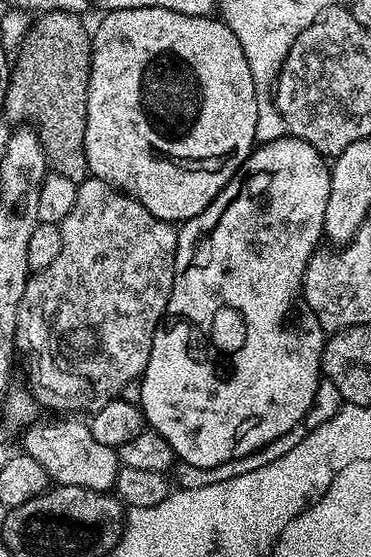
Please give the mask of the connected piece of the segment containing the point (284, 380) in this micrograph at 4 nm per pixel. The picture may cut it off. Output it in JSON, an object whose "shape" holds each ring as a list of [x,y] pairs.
{"shape":[[[285,134],[281,140],[253,147],[244,160],[244,165],[230,178],[230,182],[216,196],[213,211],[220,213],[218,220],[197,218],[187,221],[177,233],[176,266],[172,293],[168,299],[168,310],[154,334],[154,346],[150,350],[150,362],[146,366],[140,385],[139,405],[144,409],[144,419],[157,432],[170,442],[181,461],[193,464],[196,468],[216,468],[219,464],[228,464],[231,460],[240,460],[247,452],[256,452],[275,440],[280,440],[295,424],[303,421],[306,410],[314,398],[314,390],[319,386],[320,354],[324,351],[326,333],[314,310],[302,299],[304,272],[308,262],[317,251],[316,243],[324,236],[326,222],[326,202],[330,194],[332,177],[325,157],[320,155],[310,142],[299,140],[297,136]]]}

